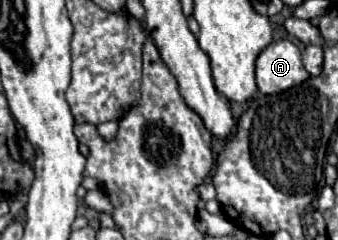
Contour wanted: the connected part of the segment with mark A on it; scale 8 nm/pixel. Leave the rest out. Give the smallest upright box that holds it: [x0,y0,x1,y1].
[255,40,309,94]

